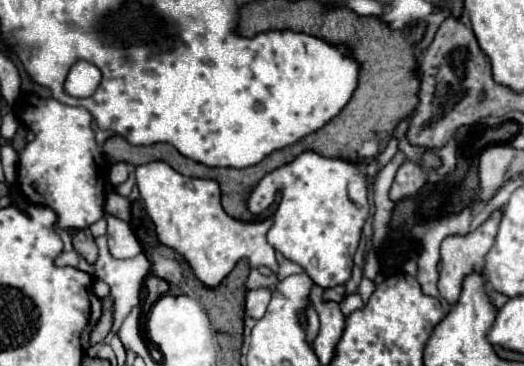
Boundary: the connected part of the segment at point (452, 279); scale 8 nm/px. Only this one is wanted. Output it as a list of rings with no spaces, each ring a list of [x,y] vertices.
[[[493,212],[493,216],[481,224],[475,232],[469,232],[465,236],[449,236],[441,244],[441,274],[439,274],[439,294],[445,298],[449,304],[457,304],[461,296],[461,284],[463,280],[473,274],[473,272],[483,272],[485,268],[485,256],[491,250],[497,234],[497,226],[501,220],[501,212]]]

